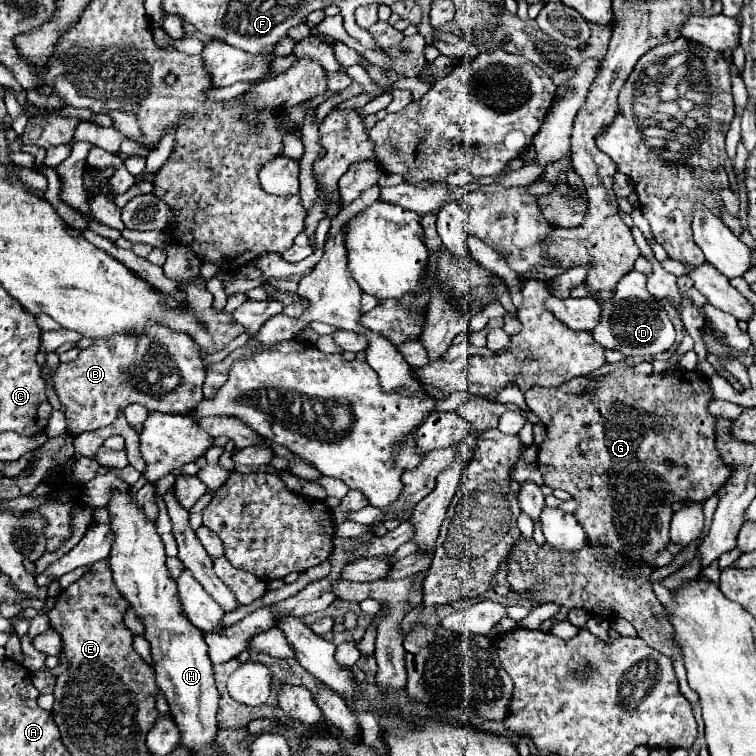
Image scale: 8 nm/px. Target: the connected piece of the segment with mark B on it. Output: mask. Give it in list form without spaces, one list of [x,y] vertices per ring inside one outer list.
[[[152,322],[152,326],[148,326],[148,330],[140,334],[140,338],[136,338],[136,334],[112,334],[112,338],[104,338],[104,342],[92,342],[90,348],[80,350],[76,360],[60,364],[56,372],[50,372],[44,366],[42,376],[52,378],[54,382],[56,394],[66,408],[66,422],[70,426],[68,430],[80,434],[112,424],[118,418],[118,414],[134,402],[142,404],[146,410],[174,414],[184,414],[196,408],[198,402],[202,402],[204,398],[202,384],[206,378],[206,370],[200,348],[196,346],[196,342],[192,342],[192,338],[188,338],[188,334],[176,334],[176,330],[168,330],[166,326],[156,326],[156,322]]]

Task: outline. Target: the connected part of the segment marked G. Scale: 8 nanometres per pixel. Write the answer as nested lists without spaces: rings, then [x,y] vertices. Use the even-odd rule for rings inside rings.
[[[632,368],[626,370],[616,370],[604,378],[576,378],[570,382],[564,382],[564,386],[552,386],[552,388],[542,388],[542,386],[532,386],[532,390],[528,390],[524,394],[526,398],[526,406],[540,418],[540,422],[546,428],[546,438],[544,442],[538,446],[538,470],[544,478],[544,484],[548,484],[550,488],[560,488],[570,492],[570,496],[574,500],[578,500],[578,508],[574,512],[578,524],[584,528],[588,540],[592,544],[608,544],[614,550],[620,550],[622,554],[630,556],[632,560],[642,560],[648,562],[652,566],[656,552],[664,550],[670,536],[668,536],[668,526],[670,526],[670,518],[672,518],[672,504],[674,502],[684,502],[684,500],[698,500],[704,502],[710,496],[716,494],[716,490],[730,478],[732,470],[728,470],[728,466],[722,462],[718,448],[716,448],[716,430],[714,430],[714,416],[708,414],[708,404],[712,402],[712,394],[710,394],[710,386],[708,380],[704,380],[702,376],[698,376],[696,372],[686,372],[686,370],[674,370],[674,372],[662,372],[662,374],[634,374]],[[586,386],[590,386],[590,394],[580,396],[578,392],[582,392]]]

